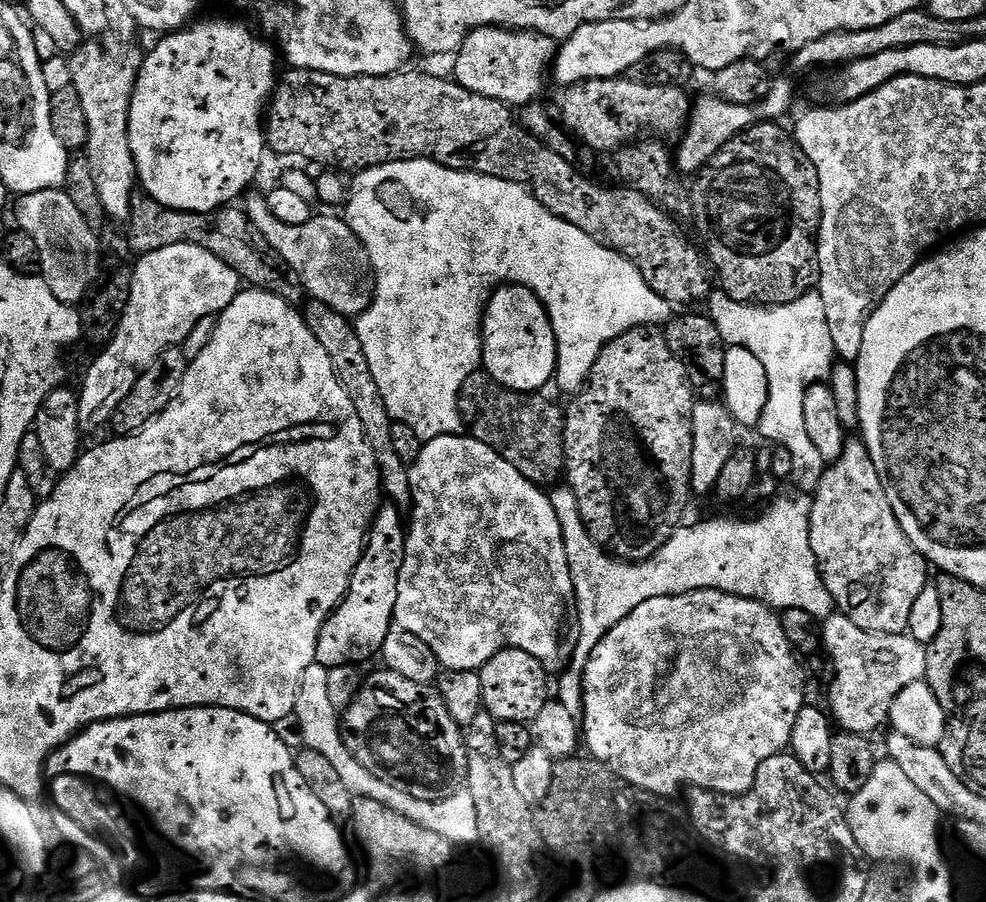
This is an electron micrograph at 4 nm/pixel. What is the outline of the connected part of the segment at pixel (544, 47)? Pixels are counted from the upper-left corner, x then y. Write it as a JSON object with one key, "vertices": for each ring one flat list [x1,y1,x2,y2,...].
{"vertices":[[473,28,464,37,462,46,456,49,456,73,454,79,466,90,474,94,482,94,486,98,494,98,498,102,509,106,523,106,531,100,541,99,544,92,544,75,549,75,550,69,555,65,557,41,543,36,541,32,521,32,511,28]]}

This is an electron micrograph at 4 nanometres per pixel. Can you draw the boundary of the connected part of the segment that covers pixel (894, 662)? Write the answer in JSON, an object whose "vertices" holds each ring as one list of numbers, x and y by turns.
{"vertices":[[833,614,828,617,827,620,823,621,822,624,822,648,825,653,828,654,829,658,834,662,834,670,836,676,833,678,830,685,830,691,832,691,832,712,830,716,837,725,845,732,853,732,859,736,871,737,872,732,876,732,880,727,885,727,888,724,888,711,890,706,894,702,894,698,898,698,898,694,902,694,902,690,906,690,906,686,911,684,921,683,926,677,926,662,928,661,928,650,925,645,919,644,913,636,907,634,878,634,877,632,867,632,862,630,862,626,854,626,854,622,850,622,850,618,839,614]]}

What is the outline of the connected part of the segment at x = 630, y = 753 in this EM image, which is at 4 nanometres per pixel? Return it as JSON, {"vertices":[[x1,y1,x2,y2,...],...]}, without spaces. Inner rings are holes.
{"vertices":[[694,590,677,596,659,596,650,598,638,606,618,626,614,626,594,646,594,654,590,654,590,662,586,662,584,671,584,711,582,713,582,744,590,753,591,759,599,760,613,768,626,782,636,788,652,792,655,796,675,797,675,792,692,786,706,786,721,789,723,793,741,796,754,786,754,778,758,774,758,766,766,762,766,758,781,755,791,745,794,734,794,722,798,714,806,707,804,700,805,669,800,669,801,661,797,653,792,651,790,642,782,630,779,615,760,600,742,598,734,594,726,594,718,590]]}

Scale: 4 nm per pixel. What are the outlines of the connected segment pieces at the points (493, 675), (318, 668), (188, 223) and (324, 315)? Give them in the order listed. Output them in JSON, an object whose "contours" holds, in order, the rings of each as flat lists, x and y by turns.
{"contours":[[[503,648,498,654,494,654,494,658,490,658,490,662,483,664,478,671,484,699,483,711,490,713,498,722,531,725,532,720,538,718,542,706,547,704,550,699,550,684,548,688,550,673,545,670,542,662,538,662,538,658,534,658,534,654,526,654,526,650]],[[314,663,306,668,299,682,299,690,296,691,294,720,298,722,298,728,302,736,302,744,316,753,321,753,324,758,329,759,330,766,338,773,338,778,344,783,346,790,353,794,353,797,368,797,372,801,378,802,384,808,392,809,399,815,408,817,412,822,440,834,444,839,450,837,450,830,444,828,444,818,449,815,450,810,441,801,410,798,410,794,405,794,402,790,397,790,381,779,374,778,364,766,361,765,346,750,344,740,340,736,338,709,331,705,330,698,327,697,328,669,322,665]],[[143,190,132,193,132,209,126,221,128,244,136,254,166,250,166,246,189,244,210,250,214,258,222,258,240,275,245,285,259,288,262,292,273,292,278,298,293,306,305,303,306,293,295,271,280,260,272,251,270,243,248,220,244,210,236,206,217,208,215,212,179,212,159,204,155,198]],[[309,299,303,305,302,315,304,321,308,323,309,330,314,334,314,338,318,338,320,345,326,349,326,354,330,354,336,376,340,379,340,384,346,390,346,394,350,394,350,402,354,402,354,410,358,413,358,422,362,422,362,430,366,434,368,445,372,447,372,453,380,471,380,487,383,495,397,508,411,509,412,491,408,477,409,465,404,464,402,458,398,458,397,452,394,451,394,441,390,438,390,430,394,421,378,394,374,374,370,374,370,366,366,362,362,342,358,342,356,337,353,321,314,299]]]}

